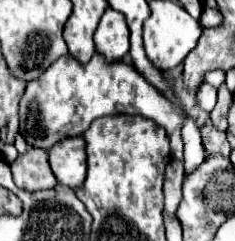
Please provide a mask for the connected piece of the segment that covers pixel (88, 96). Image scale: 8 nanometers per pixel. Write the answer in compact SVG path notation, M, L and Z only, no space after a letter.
M64 55L58 61L54 61L46 73L42 73L38 79L34 79L26 85L25 92L20 101L20 121L22 127L28 119L30 107L36 103L38 109L38 129L42 137L32 137L28 131L22 131L26 141L32 143L34 147L50 149L56 141L68 135L82 133L90 127L90 123L98 117L112 115L112 113L128 113L128 115L144 115L158 125L162 125L168 131L170 145L172 145L172 155L176 159L182 159L182 137L180 129L184 125L184 111L170 103L156 87L152 87L132 65L124 61L116 63L106 63L102 57L94 55L90 63L82 65L74 61L74 57Z

